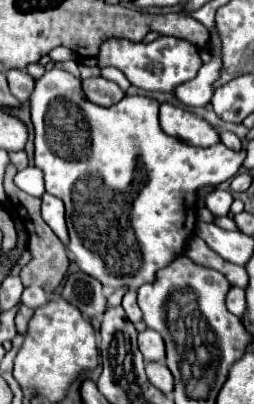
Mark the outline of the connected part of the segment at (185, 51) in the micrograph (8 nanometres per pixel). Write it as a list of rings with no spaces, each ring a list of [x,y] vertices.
[[[159,36],[149,44],[129,42],[129,40],[107,40],[101,46],[97,58],[99,58],[99,66],[115,66],[127,76],[127,80],[133,86],[153,92],[173,92],[179,84],[193,80],[199,68],[203,66],[197,46],[173,36]]]

